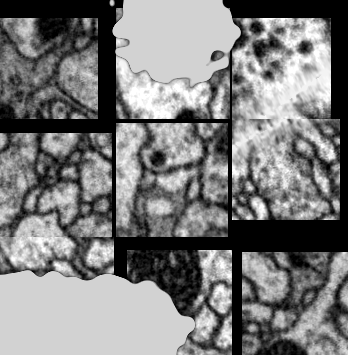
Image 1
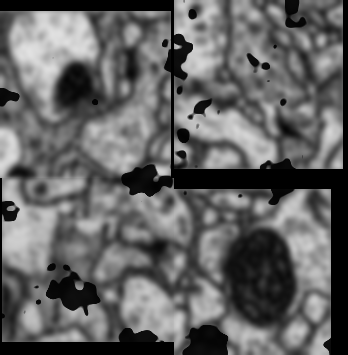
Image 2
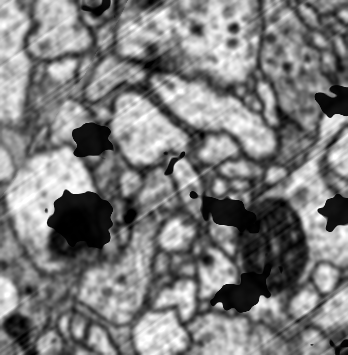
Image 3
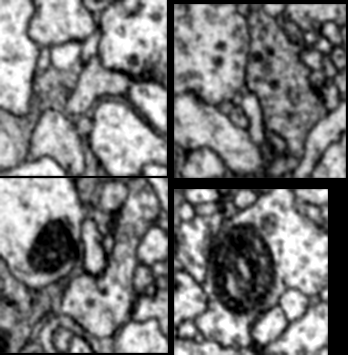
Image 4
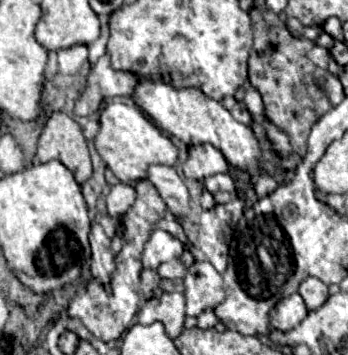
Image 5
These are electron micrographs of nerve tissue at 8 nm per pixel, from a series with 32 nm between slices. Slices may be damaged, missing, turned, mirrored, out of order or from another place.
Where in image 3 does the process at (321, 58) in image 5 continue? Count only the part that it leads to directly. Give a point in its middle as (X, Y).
(321, 40)

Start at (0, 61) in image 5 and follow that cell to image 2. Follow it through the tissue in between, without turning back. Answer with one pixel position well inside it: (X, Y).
(26, 233)

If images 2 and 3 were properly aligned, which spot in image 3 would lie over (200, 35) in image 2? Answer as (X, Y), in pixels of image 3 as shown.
(233, 36)

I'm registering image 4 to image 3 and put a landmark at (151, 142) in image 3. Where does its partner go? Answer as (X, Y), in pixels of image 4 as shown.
(133, 154)

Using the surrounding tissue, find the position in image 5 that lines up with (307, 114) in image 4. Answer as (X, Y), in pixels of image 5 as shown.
(310, 110)

